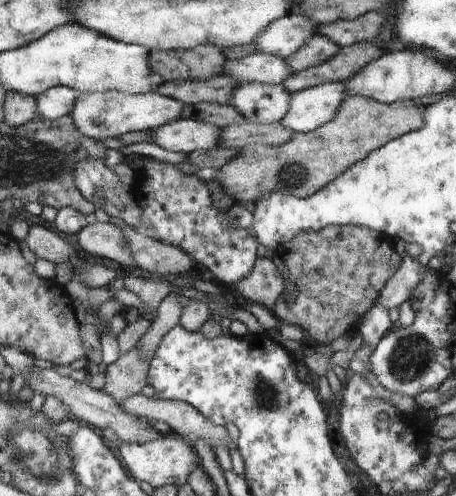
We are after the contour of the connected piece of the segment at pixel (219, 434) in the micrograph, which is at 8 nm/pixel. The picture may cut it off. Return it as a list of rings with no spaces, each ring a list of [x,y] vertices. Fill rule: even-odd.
[[[137,391],[136,396],[130,396],[130,398],[126,398],[124,402],[120,401],[120,406],[122,406],[124,412],[128,412],[128,414],[132,414],[132,416],[136,416],[136,418],[144,418],[144,420],[151,423],[161,420],[164,424],[170,426],[173,434],[182,436],[186,442],[190,442],[192,445],[194,445],[194,442],[198,442],[198,440],[206,440],[206,442],[210,442],[215,449],[218,448],[218,446],[222,446],[222,444],[224,444],[226,448],[232,448],[232,440],[230,440],[230,436],[228,436],[228,430],[225,425],[212,424],[208,418],[200,416],[200,412],[196,412],[195,408],[192,408],[190,404],[186,404],[185,402],[159,399],[156,397],[147,398],[141,392]]]

